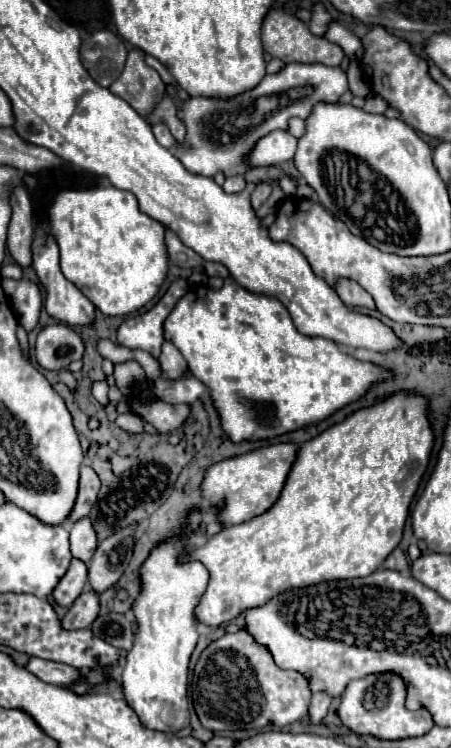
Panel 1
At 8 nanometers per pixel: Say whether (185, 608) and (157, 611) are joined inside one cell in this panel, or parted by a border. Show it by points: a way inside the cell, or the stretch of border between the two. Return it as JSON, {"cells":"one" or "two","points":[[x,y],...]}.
{"cells":"one","points":[[176,599]]}

